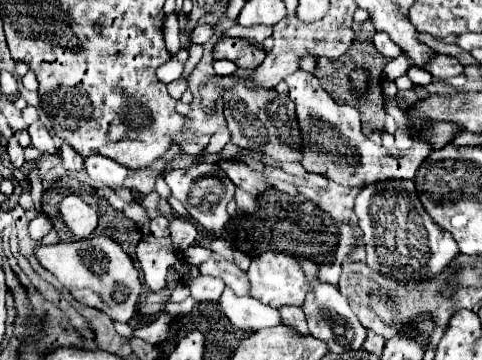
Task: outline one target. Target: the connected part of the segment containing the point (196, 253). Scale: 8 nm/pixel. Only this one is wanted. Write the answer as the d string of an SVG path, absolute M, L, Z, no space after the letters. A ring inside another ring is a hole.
M191 245L191 247L187 247L187 249L183 251L183 259L185 259L189 265L199 265L199 263L203 263L207 257L209 257L209 249L203 249L203 247L199 247L199 245Z

